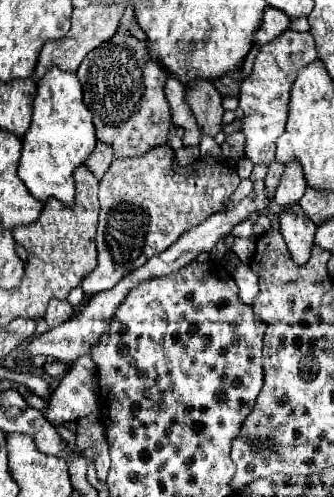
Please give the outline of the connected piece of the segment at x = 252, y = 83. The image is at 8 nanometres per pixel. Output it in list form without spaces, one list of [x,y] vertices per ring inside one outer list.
[[[286,29],[280,35],[280,39],[274,39],[274,43],[262,45],[260,53],[254,59],[252,73],[240,85],[240,109],[244,113],[240,131],[246,137],[244,155],[250,157],[252,163],[268,165],[270,161],[274,161],[276,139],[282,135],[288,117],[290,87],[298,75],[298,69],[304,67],[306,63],[312,63],[316,57],[318,55],[310,33],[298,33]]]

